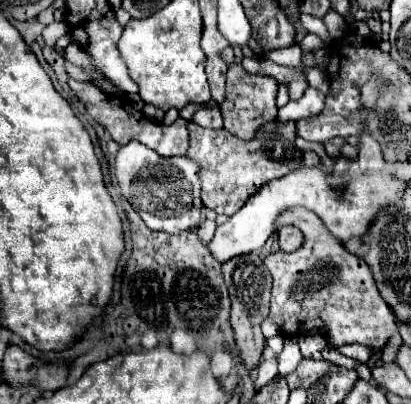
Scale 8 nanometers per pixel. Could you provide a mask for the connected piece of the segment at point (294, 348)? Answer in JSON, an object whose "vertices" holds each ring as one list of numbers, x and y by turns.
{"vertices":[[282,332,282,338,284,338,284,350,276,358,278,360,278,370,280,370,280,374,290,374,296,368,296,364,302,360,302,354,300,354,296,336,286,336]]}

